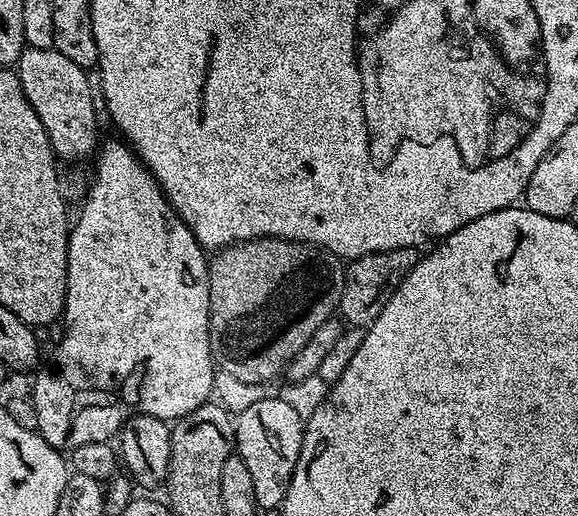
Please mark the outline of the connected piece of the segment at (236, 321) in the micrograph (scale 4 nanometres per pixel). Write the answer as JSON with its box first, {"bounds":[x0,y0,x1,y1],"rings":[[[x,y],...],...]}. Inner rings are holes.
{"bounds":[207,239,344,385],"rings":[[[246,239],[243,243],[222,248],[216,255],[219,256],[216,259],[212,258],[207,268],[211,354],[218,370],[233,374],[241,382],[265,385],[270,379],[275,379],[278,375],[282,376],[293,361],[293,357],[297,357],[297,353],[301,353],[301,349],[305,349],[309,337],[313,337],[313,333],[317,333],[317,329],[321,329],[321,325],[325,325],[325,321],[336,314],[343,288],[344,264],[338,255],[333,255],[321,247],[316,247],[310,243],[294,243],[288,239]]]}

